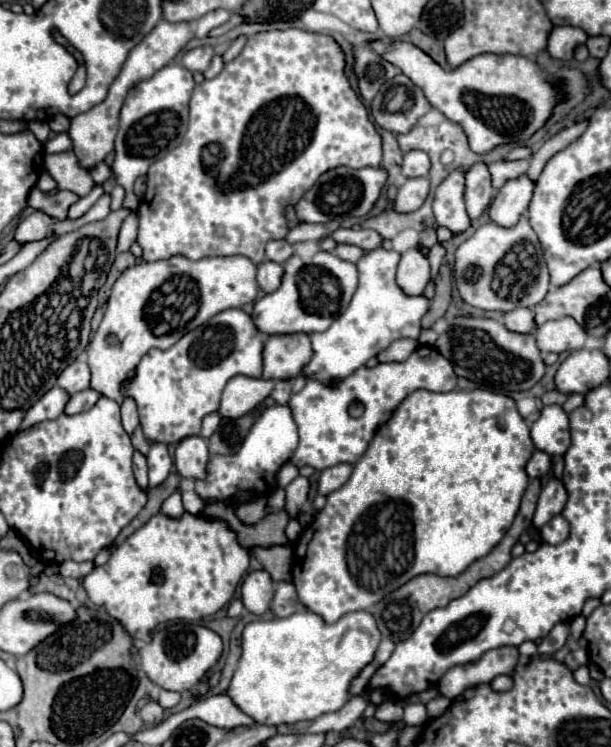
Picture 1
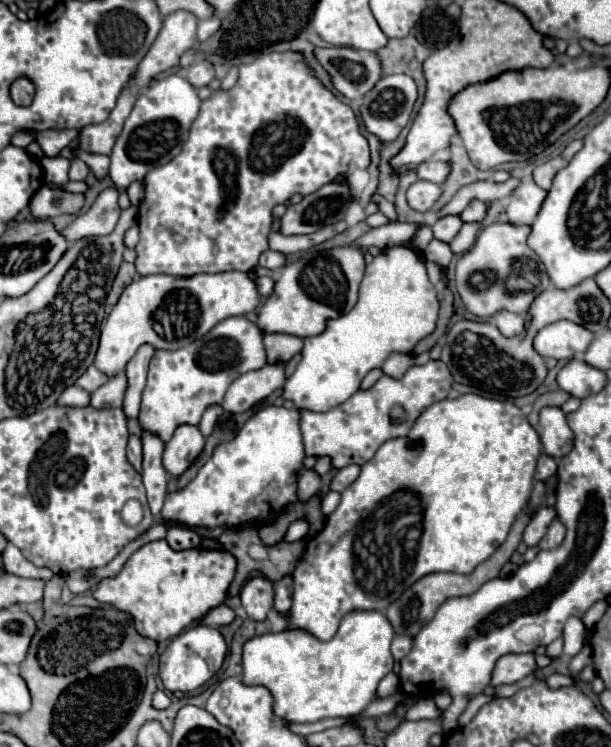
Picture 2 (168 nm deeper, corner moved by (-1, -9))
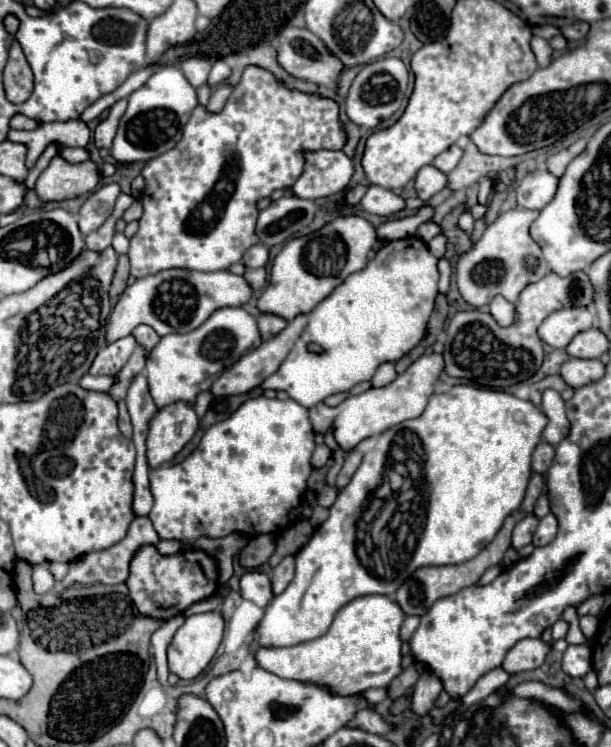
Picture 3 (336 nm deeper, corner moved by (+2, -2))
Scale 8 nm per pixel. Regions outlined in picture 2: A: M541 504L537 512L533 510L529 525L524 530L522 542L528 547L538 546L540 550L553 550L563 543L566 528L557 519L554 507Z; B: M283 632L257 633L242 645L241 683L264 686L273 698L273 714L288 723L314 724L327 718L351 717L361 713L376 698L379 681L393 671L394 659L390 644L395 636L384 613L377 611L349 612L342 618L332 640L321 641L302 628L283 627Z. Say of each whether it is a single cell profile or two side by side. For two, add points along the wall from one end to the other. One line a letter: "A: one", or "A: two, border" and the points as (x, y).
A: two, border (556, 519), (548, 526), (538, 545)
B: one

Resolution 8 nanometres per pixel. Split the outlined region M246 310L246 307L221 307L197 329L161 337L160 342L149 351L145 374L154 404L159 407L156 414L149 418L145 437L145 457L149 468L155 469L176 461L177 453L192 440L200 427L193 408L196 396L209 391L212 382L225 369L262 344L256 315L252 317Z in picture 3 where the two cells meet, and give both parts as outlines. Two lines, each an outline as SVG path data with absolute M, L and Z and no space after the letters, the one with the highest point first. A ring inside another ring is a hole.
M221 307L200 327L189 333L170 333L161 337L149 351L145 374L156 407L184 401L193 406L199 393L209 391L212 382L232 367L245 353L262 344L256 315L246 313L246 307Z
M175 401L171 405L157 409L156 414L149 418L148 434L145 437L145 457L147 457L149 468L155 469L174 463L177 453L192 440L199 427L200 421L196 412L187 402Z

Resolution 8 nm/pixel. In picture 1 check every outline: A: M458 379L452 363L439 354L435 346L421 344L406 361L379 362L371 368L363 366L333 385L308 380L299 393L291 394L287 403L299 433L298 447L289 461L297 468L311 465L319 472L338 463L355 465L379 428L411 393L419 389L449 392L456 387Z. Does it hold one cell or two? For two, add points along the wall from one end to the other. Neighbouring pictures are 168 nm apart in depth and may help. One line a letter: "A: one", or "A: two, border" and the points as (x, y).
A: one

